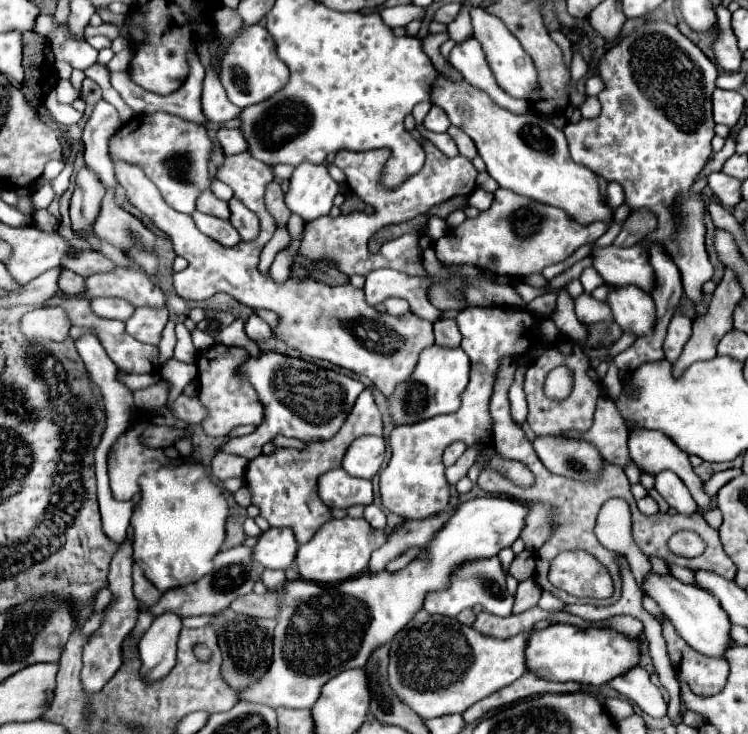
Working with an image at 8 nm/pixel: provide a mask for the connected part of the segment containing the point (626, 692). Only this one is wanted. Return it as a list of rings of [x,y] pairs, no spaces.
[[[635,667],[627,675],[615,677],[613,681],[609,681],[609,685],[615,691],[619,691],[623,697],[637,703],[643,713],[647,713],[651,717],[667,715],[667,703],[665,703],[663,695],[660,689],[649,681],[649,673],[643,667]]]

